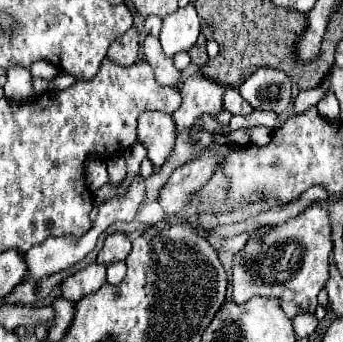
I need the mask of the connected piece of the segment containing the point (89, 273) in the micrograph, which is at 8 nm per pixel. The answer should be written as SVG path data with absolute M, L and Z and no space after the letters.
M90 264L84 270L76 272L74 276L66 278L66 282L62 282L60 286L60 294L64 300L76 304L84 296L98 290L98 286L102 286L104 282L106 282L106 268L98 264Z

